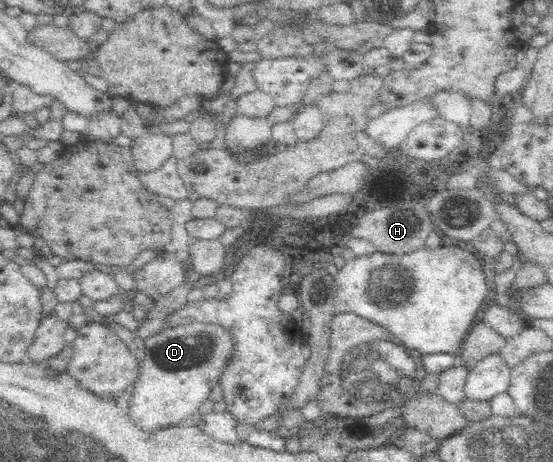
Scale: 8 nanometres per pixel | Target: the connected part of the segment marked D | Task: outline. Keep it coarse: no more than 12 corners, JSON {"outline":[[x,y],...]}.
{"outline":[[218,324],[166,327],[128,402],[145,432],[190,421],[235,344]]}

